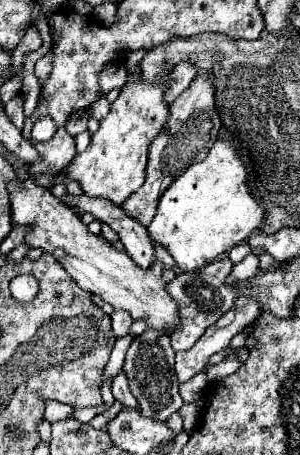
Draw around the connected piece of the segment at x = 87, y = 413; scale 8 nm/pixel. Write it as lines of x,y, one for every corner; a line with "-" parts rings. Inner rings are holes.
102,404
102,406
98,406
98,408
74,408
74,410
72,410
72,414
70,414
70,418
78,420
78,422
90,422
94,416
102,414
104,410
106,410
106,406
104,406
104,404

